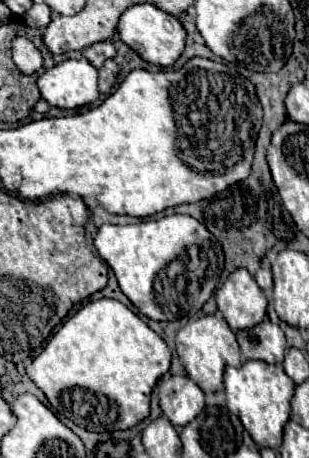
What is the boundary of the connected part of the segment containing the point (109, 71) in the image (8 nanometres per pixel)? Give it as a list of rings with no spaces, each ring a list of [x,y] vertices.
[[[108,60],[108,62],[98,70],[98,74],[100,74],[100,80],[98,80],[100,92],[102,92],[102,94],[108,94],[108,92],[112,90],[112,86],[116,84],[116,74],[118,74],[116,62],[114,62],[114,60]]]

